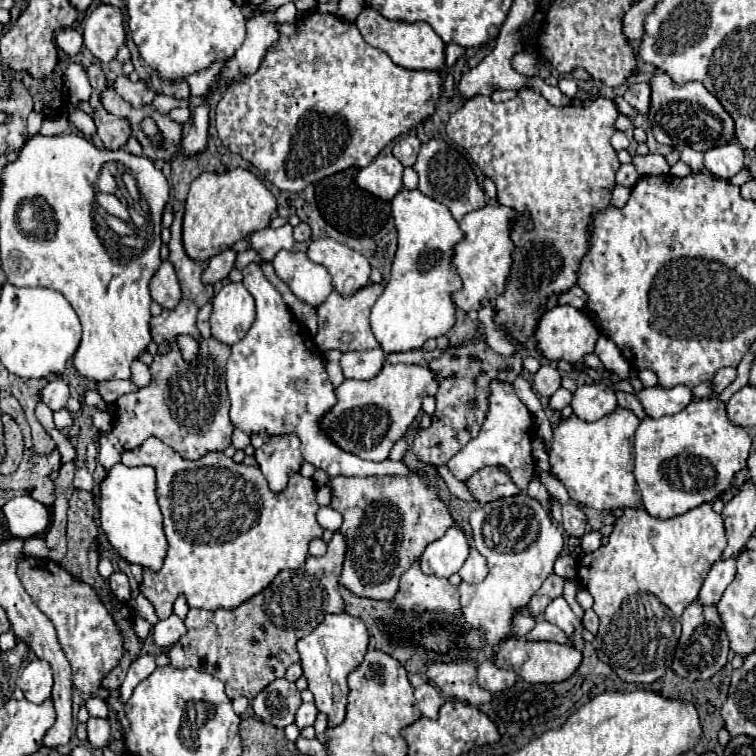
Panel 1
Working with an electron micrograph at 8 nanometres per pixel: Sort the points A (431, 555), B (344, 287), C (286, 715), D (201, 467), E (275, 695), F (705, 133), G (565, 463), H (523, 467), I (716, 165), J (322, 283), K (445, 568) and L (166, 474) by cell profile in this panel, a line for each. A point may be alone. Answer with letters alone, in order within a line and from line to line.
A K
B
C E
D L
F
G
H
I
J

